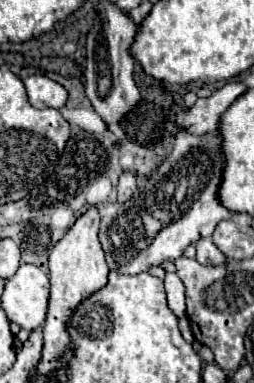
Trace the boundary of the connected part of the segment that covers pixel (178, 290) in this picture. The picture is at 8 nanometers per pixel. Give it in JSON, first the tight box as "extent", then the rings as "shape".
{"extent":[164,272,195,344],"shape":[[[166,272],[164,287],[167,294],[168,307],[179,318],[179,330],[182,336],[188,343],[193,344],[195,339],[186,313],[184,283],[180,281],[180,277],[176,273]]]}

